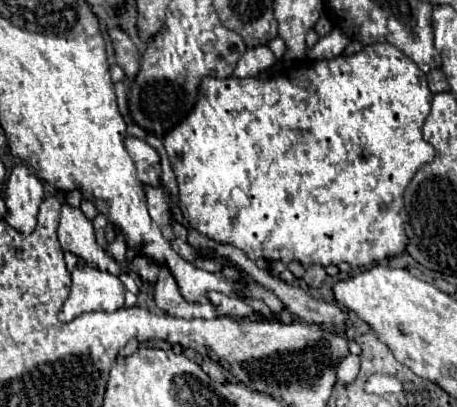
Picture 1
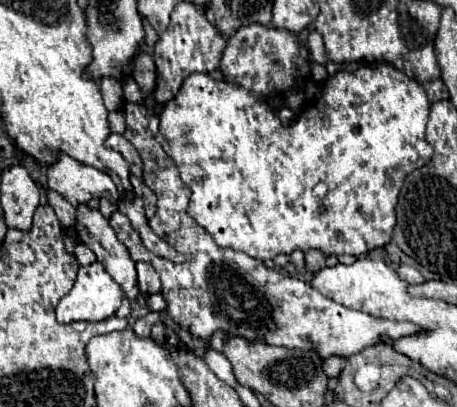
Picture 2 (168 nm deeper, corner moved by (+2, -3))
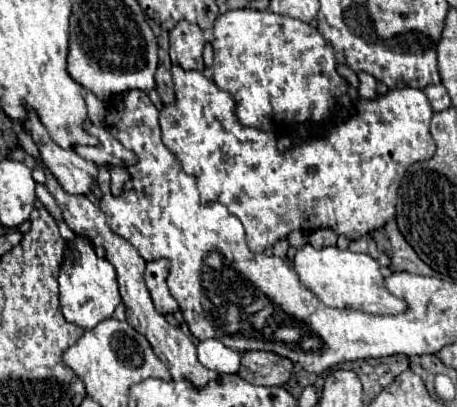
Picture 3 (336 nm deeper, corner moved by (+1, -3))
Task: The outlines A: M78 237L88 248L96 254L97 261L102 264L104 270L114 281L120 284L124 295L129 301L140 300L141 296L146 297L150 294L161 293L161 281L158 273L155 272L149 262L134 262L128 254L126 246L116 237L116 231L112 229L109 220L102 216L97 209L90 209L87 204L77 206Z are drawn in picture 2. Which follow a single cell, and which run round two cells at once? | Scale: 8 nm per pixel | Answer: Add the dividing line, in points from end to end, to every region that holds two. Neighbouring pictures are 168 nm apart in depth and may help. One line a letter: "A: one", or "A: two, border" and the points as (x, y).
A: two, border (135, 263), (135, 283), (140, 296)

